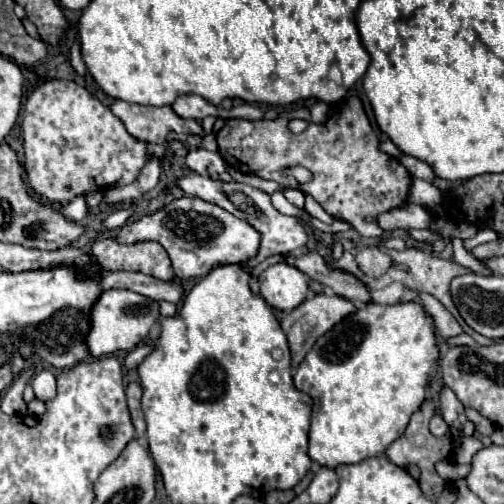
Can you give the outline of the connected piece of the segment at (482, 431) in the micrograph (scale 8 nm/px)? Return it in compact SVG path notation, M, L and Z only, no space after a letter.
M465 408L465 414L467 419L472 421L475 424L476 433L482 436L491 436L495 426L488 419L481 416L478 411L472 408Z

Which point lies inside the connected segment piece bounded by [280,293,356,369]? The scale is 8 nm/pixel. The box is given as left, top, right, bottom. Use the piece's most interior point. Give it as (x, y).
(314, 317)

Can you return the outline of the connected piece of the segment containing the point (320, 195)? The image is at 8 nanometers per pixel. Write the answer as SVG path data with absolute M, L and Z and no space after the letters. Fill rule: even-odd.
M348 97L332 105L332 113L324 125L310 121L308 109L294 109L282 113L276 121L246 121L228 119L218 131L218 147L226 163L242 173L254 173L288 187L298 187L294 177L284 175L284 169L302 165L312 173L312 181L304 183L304 193L312 195L326 213L334 219L344 219L364 237L380 237L382 229L376 223L364 223L368 215L380 215L406 203L412 177L398 163L398 159L378 149L378 135L368 121L368 115L358 97ZM290 119L310 121L306 131L294 135L288 129Z

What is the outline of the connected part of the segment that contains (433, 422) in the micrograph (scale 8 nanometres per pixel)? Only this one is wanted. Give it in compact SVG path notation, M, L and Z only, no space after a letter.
M434 415L434 417L430 419L430 433L432 433L434 437L442 437L446 431L448 431L446 421L444 421L440 415Z

